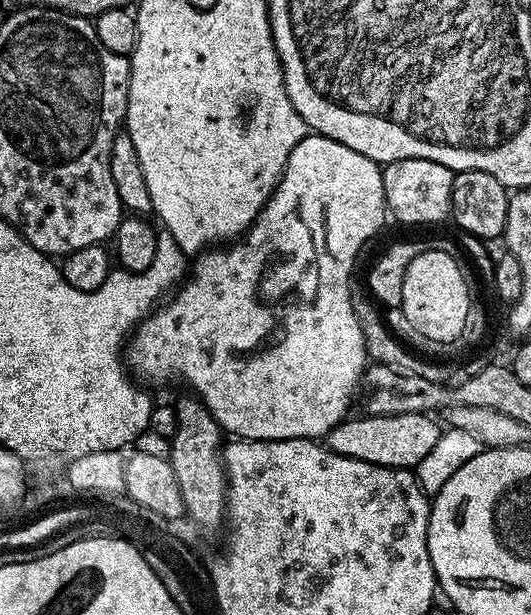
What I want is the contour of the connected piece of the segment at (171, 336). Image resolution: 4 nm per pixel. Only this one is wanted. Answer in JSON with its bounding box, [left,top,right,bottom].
[126,134,386,440]

